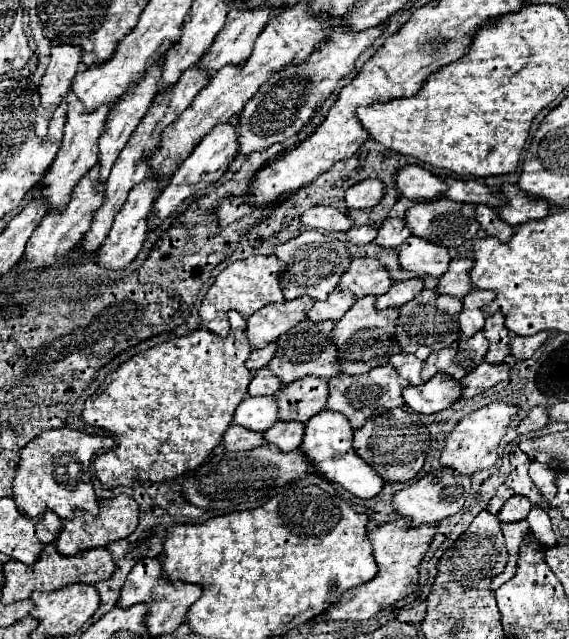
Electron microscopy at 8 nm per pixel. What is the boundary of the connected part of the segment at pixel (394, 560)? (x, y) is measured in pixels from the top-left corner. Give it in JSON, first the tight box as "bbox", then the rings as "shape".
{"bbox":[323,517,437,621],"shape":[[[405,517],[391,521],[391,523],[385,523],[385,525],[379,525],[373,531],[369,531],[369,541],[371,541],[373,553],[375,553],[373,557],[379,565],[377,577],[361,587],[347,591],[337,605],[333,605],[331,609],[327,609],[323,613],[323,617],[327,621],[341,621],[341,619],[367,621],[375,613],[379,613],[381,609],[385,609],[385,607],[393,605],[395,601],[405,599],[411,593],[415,593],[415,589],[419,585],[419,563],[421,563],[423,555],[427,553],[435,533],[437,533],[437,527],[433,527],[433,525],[411,527],[409,519],[405,519]]]}

